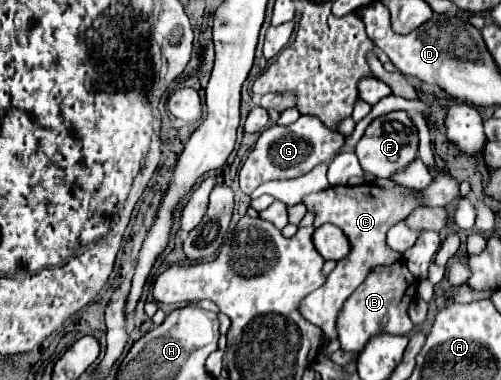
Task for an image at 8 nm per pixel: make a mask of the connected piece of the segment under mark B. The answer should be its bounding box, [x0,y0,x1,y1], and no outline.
[337,262,417,352]

